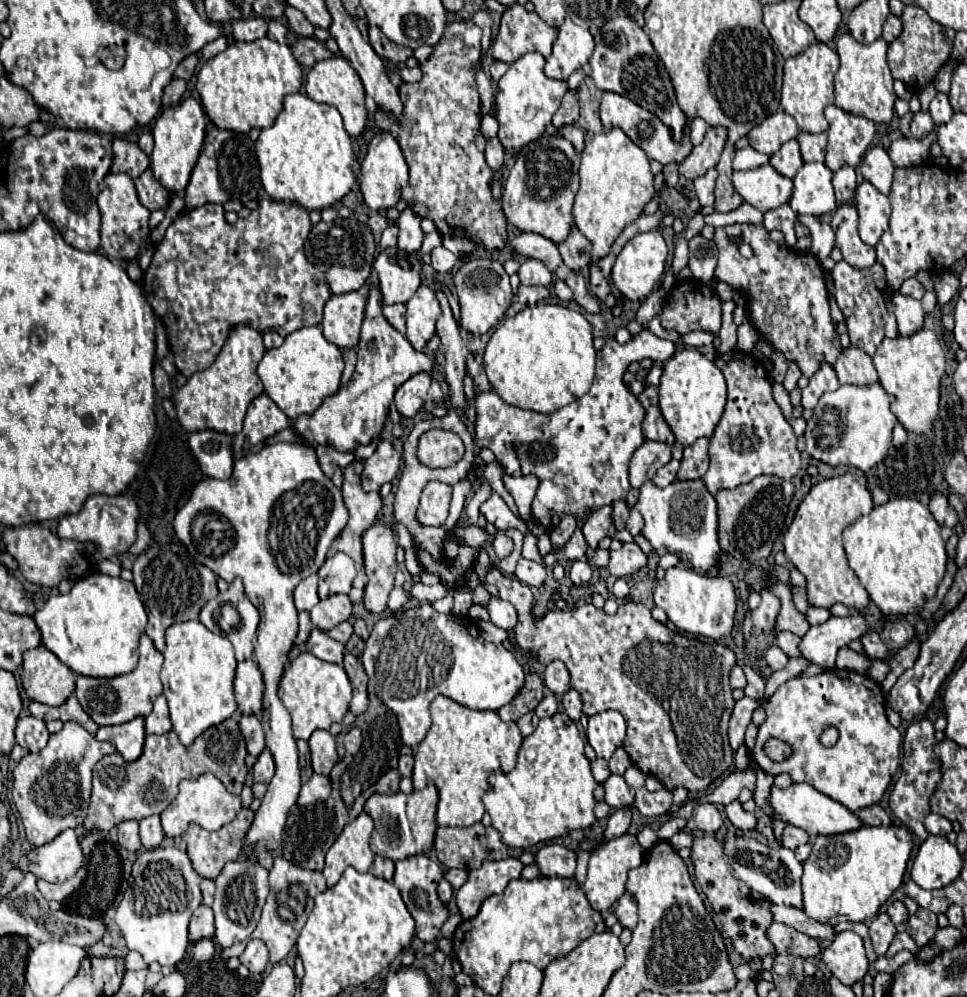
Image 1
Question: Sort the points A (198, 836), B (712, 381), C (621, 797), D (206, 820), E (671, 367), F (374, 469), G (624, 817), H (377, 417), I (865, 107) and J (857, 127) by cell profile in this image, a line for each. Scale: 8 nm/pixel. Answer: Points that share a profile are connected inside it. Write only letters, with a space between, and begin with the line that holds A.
A
B E
C
D
F
G
H
I
J

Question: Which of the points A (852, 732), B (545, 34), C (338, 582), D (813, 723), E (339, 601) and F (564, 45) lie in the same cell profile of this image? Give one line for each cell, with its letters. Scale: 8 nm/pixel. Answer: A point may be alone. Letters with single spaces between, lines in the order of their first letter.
A D
B
C
E
F

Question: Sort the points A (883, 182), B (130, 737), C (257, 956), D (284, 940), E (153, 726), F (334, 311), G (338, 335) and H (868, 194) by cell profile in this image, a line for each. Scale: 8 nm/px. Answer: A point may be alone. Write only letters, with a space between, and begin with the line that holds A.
A
B
C
D
E
F G
H

